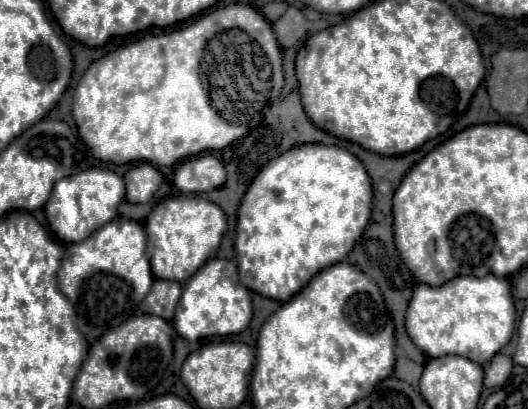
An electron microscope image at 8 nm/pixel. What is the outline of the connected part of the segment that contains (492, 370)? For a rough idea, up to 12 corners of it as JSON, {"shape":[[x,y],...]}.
{"shape":[[496,354],[484,366],[484,386],[502,386],[512,372],[512,358]]}

